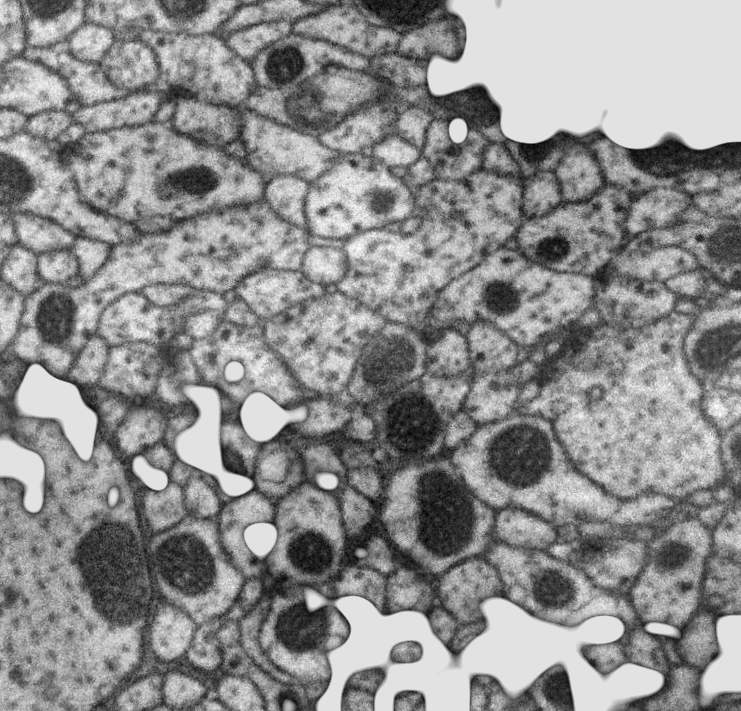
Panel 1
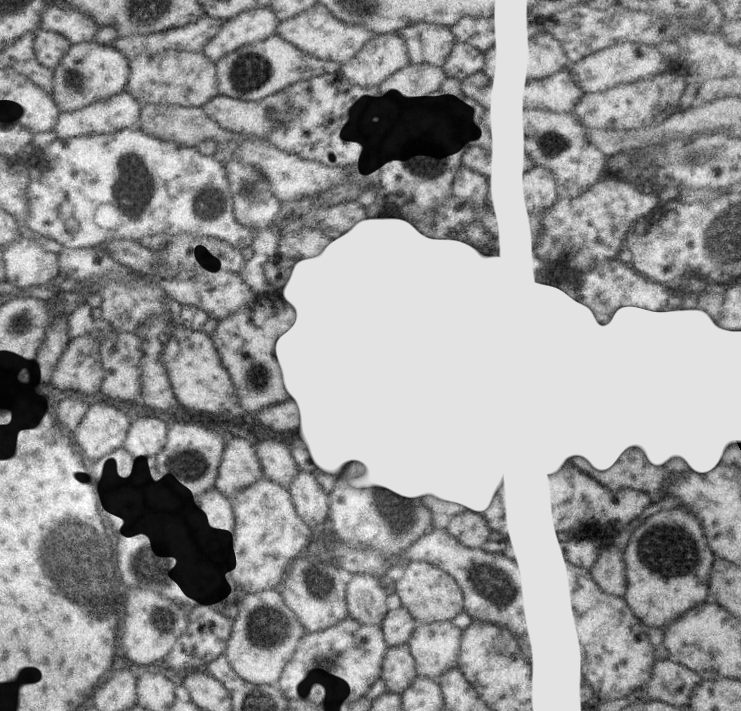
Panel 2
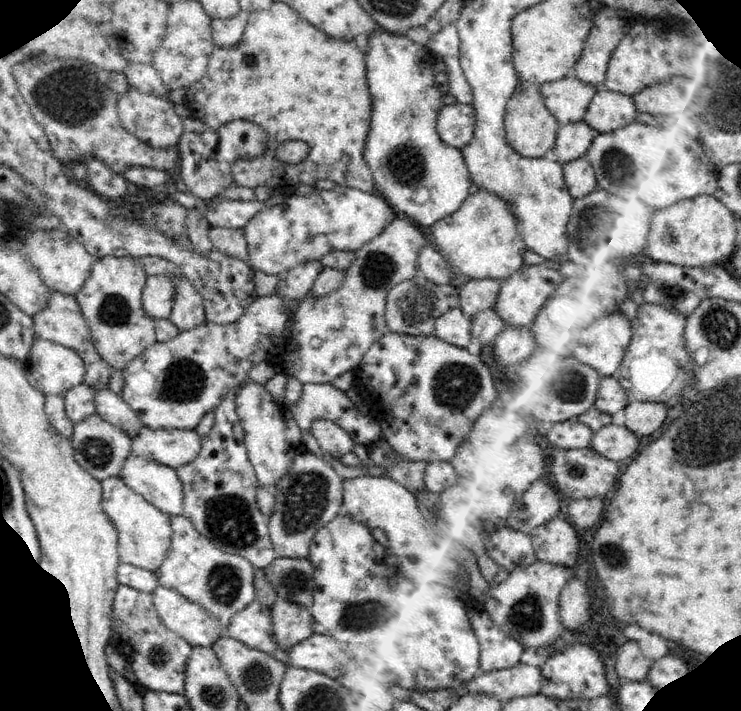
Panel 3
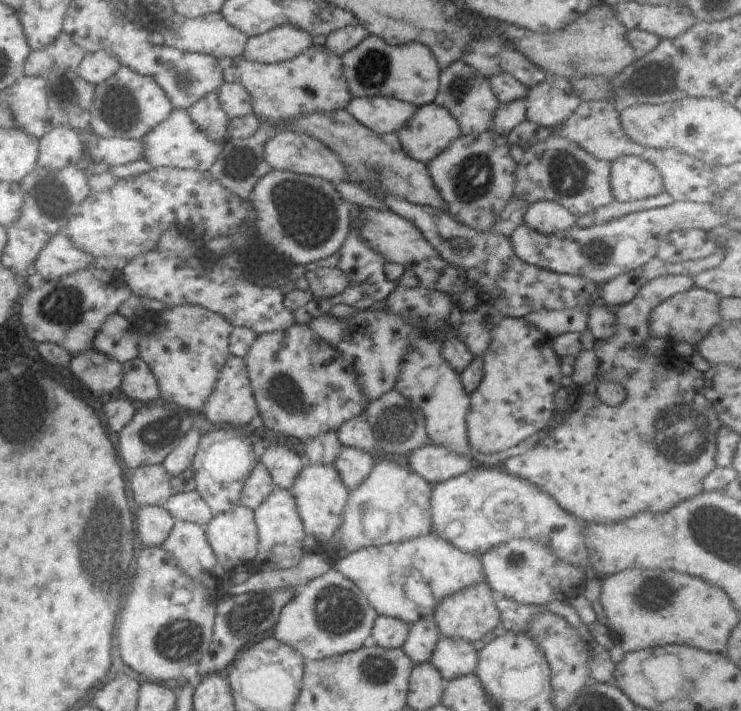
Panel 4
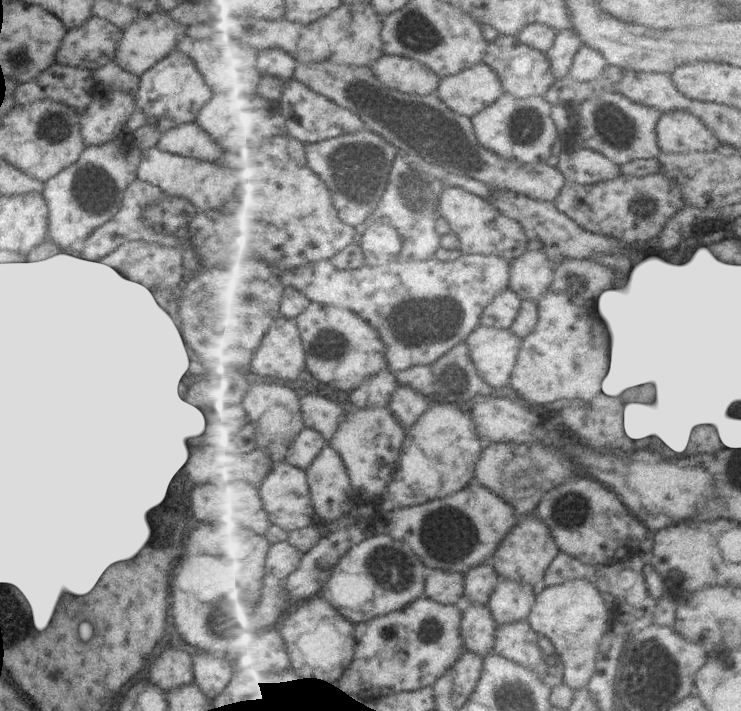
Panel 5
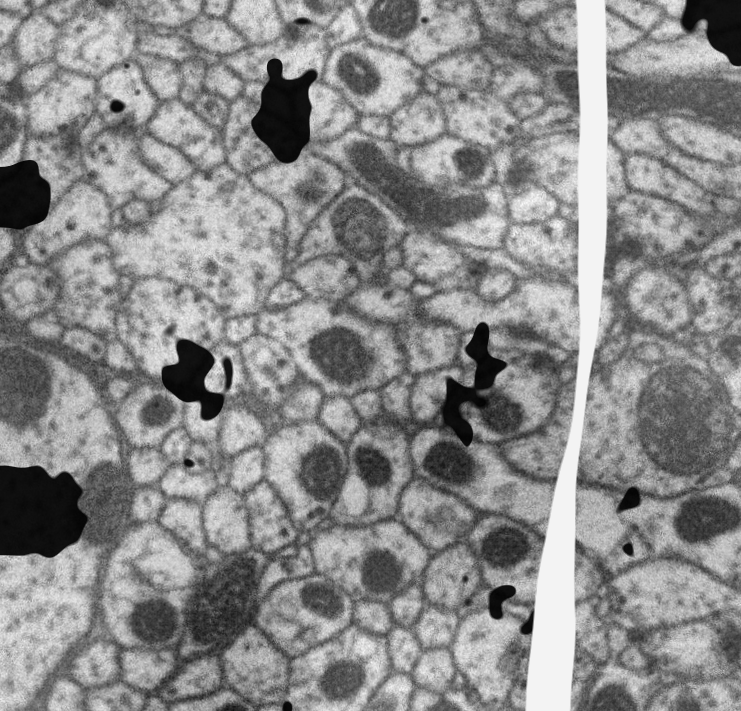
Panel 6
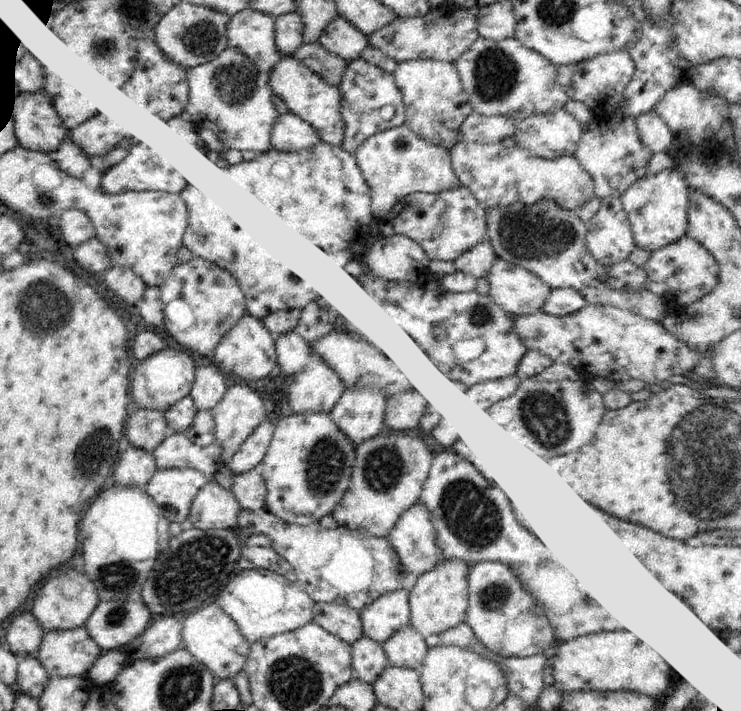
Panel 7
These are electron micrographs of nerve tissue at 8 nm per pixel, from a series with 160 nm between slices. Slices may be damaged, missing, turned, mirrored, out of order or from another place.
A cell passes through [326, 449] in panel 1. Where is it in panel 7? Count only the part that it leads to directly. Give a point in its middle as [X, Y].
[237, 415]

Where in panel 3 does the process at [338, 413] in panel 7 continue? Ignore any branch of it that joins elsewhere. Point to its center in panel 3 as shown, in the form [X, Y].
[477, 295]

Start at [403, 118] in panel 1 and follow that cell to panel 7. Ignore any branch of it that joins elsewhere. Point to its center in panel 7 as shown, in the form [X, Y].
[555, 134]

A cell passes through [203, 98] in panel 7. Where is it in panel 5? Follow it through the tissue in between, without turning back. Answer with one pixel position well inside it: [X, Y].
[206, 187]

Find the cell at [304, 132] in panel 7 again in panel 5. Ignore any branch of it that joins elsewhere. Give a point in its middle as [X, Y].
[189, 140]

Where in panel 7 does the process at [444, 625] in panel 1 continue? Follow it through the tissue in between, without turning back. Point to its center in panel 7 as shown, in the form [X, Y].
[388, 614]

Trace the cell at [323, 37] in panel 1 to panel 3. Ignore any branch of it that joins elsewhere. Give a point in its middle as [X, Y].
[145, 539]

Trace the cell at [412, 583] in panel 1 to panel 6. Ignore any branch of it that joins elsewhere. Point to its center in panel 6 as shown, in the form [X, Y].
[373, 617]

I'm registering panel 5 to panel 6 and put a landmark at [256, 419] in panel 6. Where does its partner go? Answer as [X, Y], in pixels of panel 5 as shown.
[315, 386]

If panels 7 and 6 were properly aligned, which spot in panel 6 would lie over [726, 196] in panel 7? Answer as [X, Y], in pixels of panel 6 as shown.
[648, 140]

